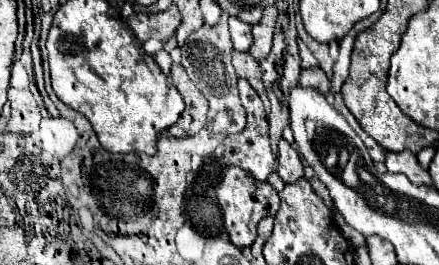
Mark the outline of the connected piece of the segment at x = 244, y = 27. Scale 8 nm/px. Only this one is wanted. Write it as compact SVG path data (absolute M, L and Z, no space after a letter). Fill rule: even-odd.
M231 16L229 18L229 30L231 30L231 40L233 40L233 48L239 52L249 52L251 42L253 42L253 34L251 34L251 26L241 22L239 18Z

